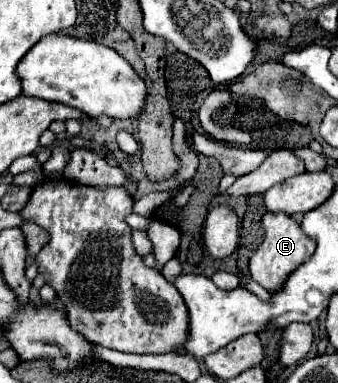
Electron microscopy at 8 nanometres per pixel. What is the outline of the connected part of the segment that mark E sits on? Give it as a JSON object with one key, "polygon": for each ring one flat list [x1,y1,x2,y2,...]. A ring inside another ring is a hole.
{"polygon":[[267,212,263,216,263,230,265,230,263,242,259,244,259,248,255,250,255,254,249,260,249,274,257,284,261,284,271,294,275,294,285,284,285,278,293,270,297,270,297,266,301,266,303,262,307,262,311,258,311,254,315,252,315,242,309,240,303,234,301,226,285,214]]}

